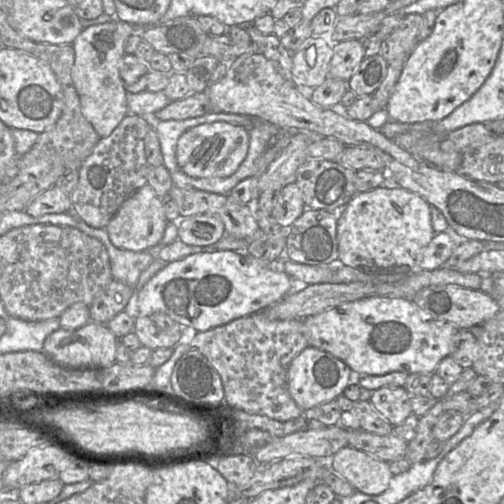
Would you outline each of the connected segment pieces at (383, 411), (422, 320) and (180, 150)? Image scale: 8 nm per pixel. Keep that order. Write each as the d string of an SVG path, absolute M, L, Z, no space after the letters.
M383 386L373 391L369 401L391 425L401 424L412 413L412 395L401 386Z
M367 297L342 303L302 320L309 346L326 351L346 363L357 375L384 375L390 372L433 374L439 362L450 355L451 341L459 329L451 322L433 320L411 299Z
M222 121L204 123L188 129L179 137L176 160L181 170L190 177L226 178L238 170L248 149L248 128Z

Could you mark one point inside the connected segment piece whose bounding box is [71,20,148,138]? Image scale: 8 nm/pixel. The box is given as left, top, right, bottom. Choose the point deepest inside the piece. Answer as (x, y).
(99, 49)

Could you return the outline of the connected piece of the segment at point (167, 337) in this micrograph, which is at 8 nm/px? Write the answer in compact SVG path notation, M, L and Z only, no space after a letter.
M139 315L134 321L134 332L141 345L151 350L174 348L180 341L180 330L160 330L147 316Z

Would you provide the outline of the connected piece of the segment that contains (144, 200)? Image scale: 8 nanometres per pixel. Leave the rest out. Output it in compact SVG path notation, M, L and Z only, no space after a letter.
M146 184L121 204L104 229L115 247L139 252L156 246L161 241L168 222L164 211L164 201L156 195L150 185Z

